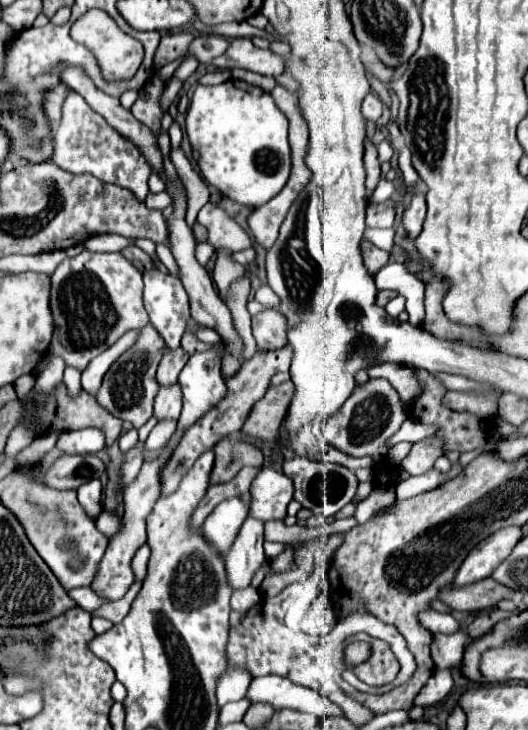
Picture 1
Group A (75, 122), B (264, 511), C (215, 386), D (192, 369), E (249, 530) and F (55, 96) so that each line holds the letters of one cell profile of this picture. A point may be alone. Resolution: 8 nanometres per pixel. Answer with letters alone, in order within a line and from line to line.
A
B
C D
E
F

